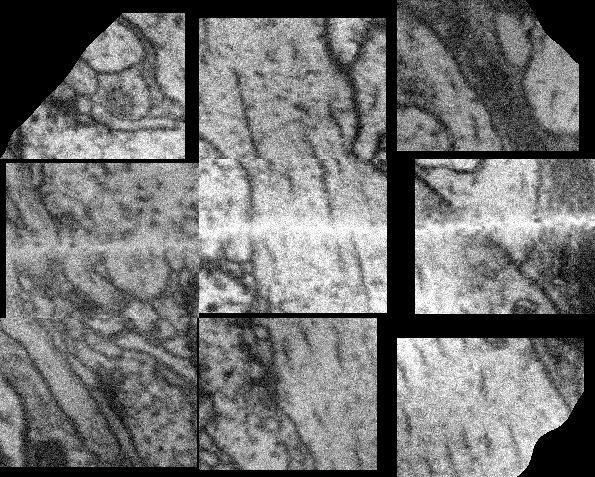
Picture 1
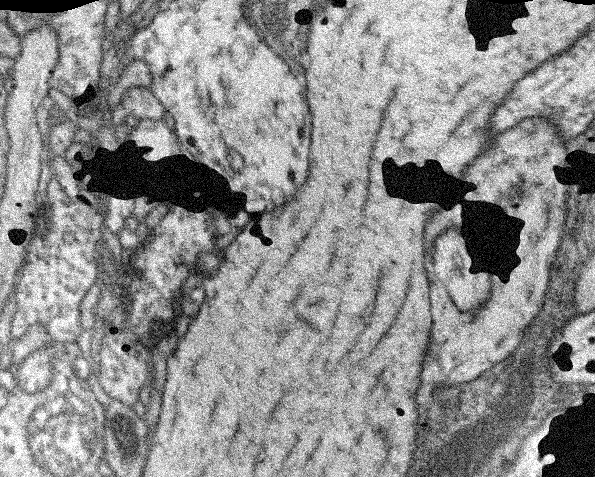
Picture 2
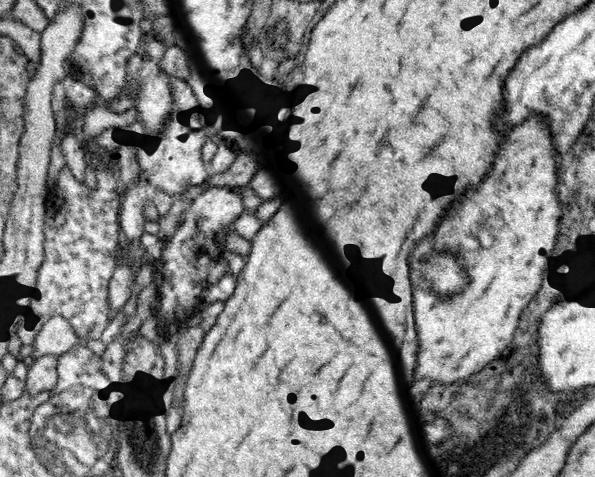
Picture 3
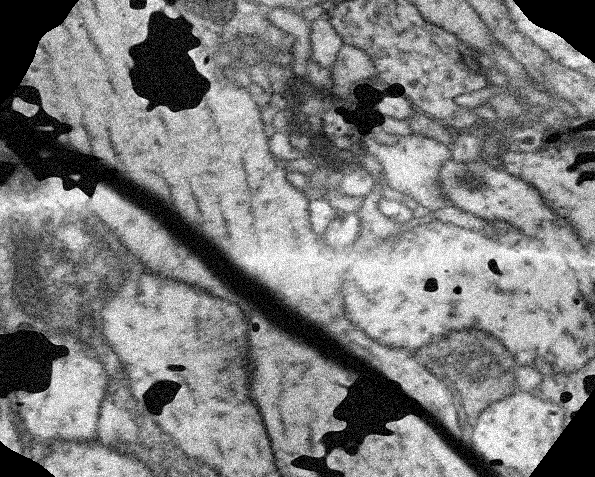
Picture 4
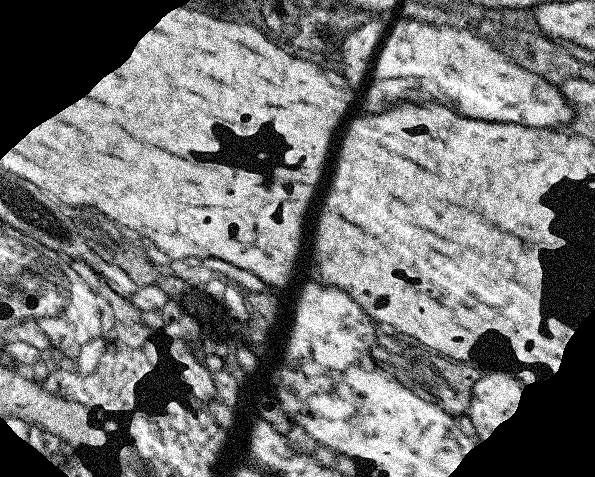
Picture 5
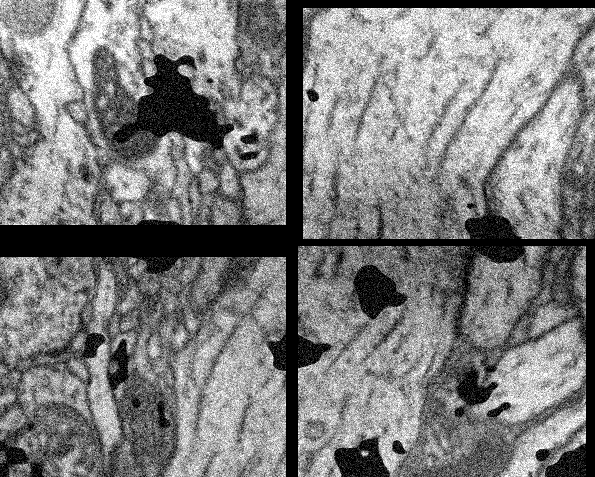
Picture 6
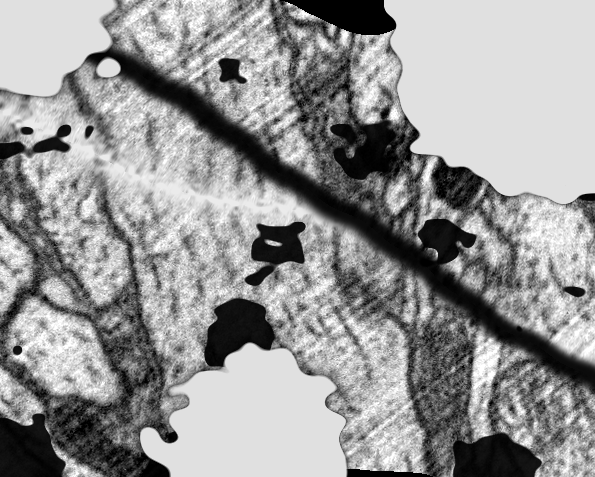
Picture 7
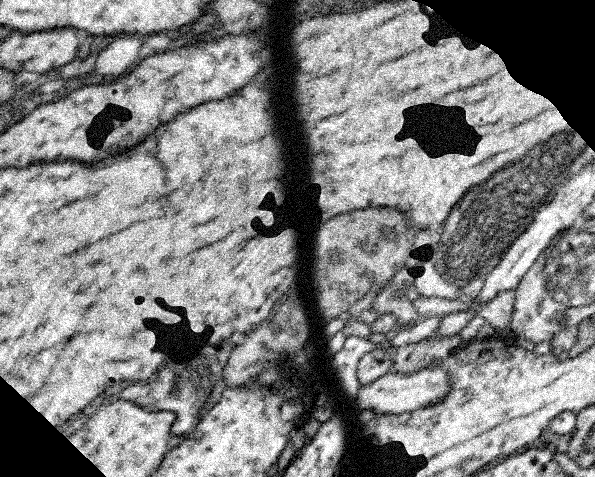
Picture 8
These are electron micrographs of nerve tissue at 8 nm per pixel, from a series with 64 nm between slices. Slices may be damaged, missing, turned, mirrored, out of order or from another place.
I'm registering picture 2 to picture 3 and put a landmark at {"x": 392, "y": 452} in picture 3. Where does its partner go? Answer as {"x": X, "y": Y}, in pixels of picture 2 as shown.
{"x": 363, "y": 467}

